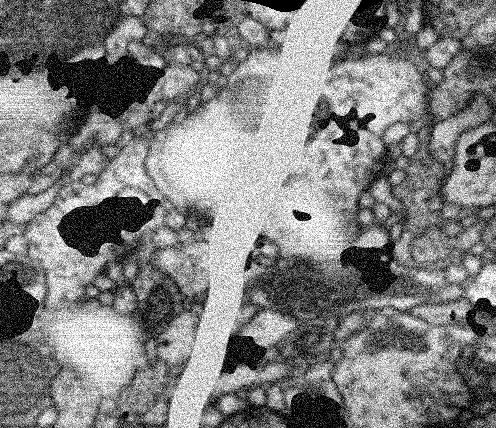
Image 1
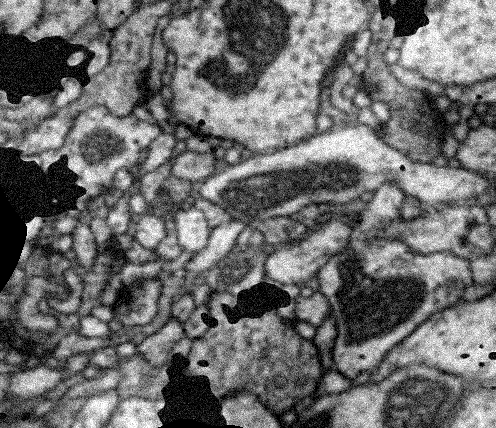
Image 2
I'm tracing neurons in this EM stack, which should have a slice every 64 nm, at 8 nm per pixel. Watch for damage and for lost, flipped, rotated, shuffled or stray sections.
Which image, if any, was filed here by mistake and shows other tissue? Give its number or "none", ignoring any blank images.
none

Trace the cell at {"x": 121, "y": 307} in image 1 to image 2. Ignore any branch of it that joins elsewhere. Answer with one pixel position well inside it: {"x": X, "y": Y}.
{"x": 152, "y": 230}

